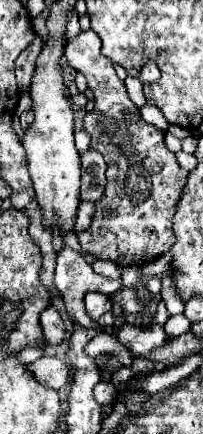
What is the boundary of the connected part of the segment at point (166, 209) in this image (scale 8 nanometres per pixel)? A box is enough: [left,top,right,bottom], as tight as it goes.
[64,29,186,267]

